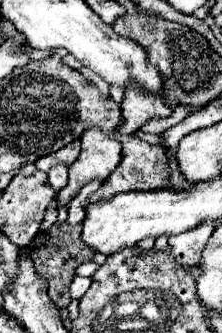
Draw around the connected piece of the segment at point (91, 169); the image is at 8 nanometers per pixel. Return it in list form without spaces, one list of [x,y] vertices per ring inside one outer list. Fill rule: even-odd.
[[[92,127],[82,135],[82,153],[70,167],[70,181],[64,191],[58,193],[62,203],[70,203],[76,193],[90,181],[106,181],[121,161],[120,141],[108,137],[100,129]]]

